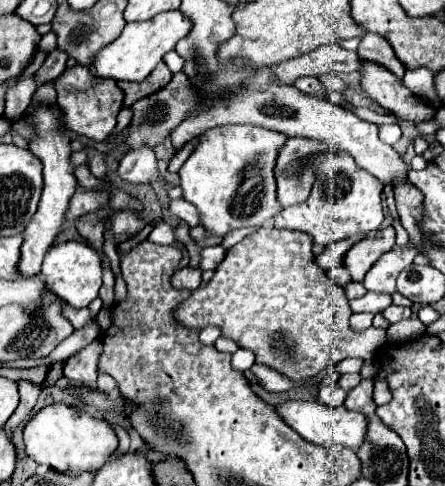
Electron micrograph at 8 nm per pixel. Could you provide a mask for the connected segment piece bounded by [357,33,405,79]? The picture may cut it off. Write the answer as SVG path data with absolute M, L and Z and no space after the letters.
M365 33L359 43L357 53L359 53L359 57L365 57L365 61L379 63L385 69L389 69L391 73L395 73L399 79L403 79L405 67L403 67L403 63L399 63L395 51L391 49L391 45L387 43L385 37L381 37L377 33Z

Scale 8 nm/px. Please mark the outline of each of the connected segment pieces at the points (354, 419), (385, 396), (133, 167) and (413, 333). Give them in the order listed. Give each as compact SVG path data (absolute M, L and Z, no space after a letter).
M285 401L277 407L279 415L285 419L287 425L291 425L305 441L319 445L319 447L331 447L331 445L343 445L353 451L357 451L363 445L365 433L367 433L367 417L357 411L349 411L345 407L329 407L321 401Z
M381 379L375 381L375 393L373 393L373 399L375 399L377 405L385 405L385 403L391 401L391 391L389 391L389 387L387 387L385 381L381 381Z
M141 145L139 149L131 149L131 151L121 159L121 165L119 165L119 177L123 177L125 181L131 181L131 183L151 183L153 179L163 181L163 179L159 177L159 173L157 173L157 159L155 159L155 153L153 153L153 149L151 149L149 145Z
M417 317L403 319L395 325L389 325L387 341L411 341L411 339L423 335L423 331L425 331L425 325Z

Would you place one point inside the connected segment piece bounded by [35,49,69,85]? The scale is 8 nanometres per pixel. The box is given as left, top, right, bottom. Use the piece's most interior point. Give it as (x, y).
(54, 65)

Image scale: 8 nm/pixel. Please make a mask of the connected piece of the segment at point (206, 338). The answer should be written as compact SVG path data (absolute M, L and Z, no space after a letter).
M208 326L201 330L199 339L205 345L214 345L215 341L220 337L220 335L220 328L216 326Z

